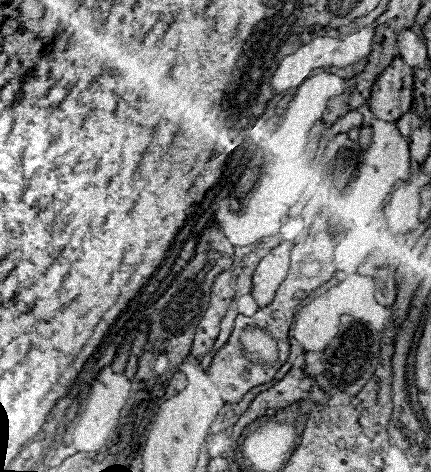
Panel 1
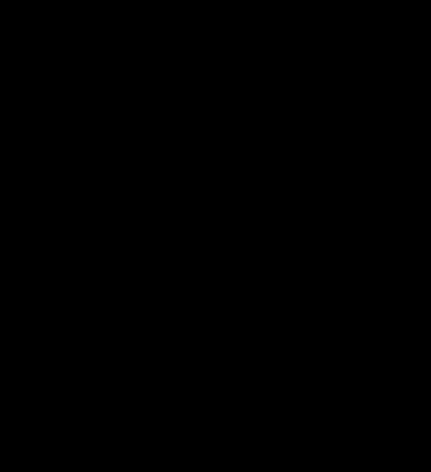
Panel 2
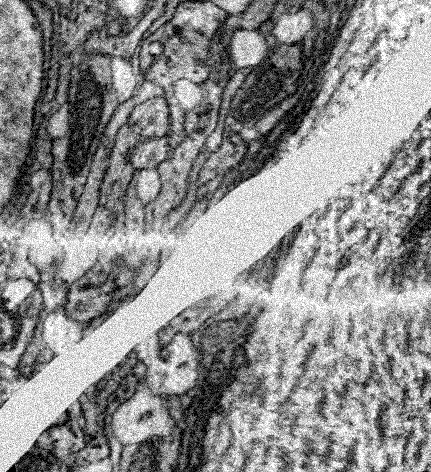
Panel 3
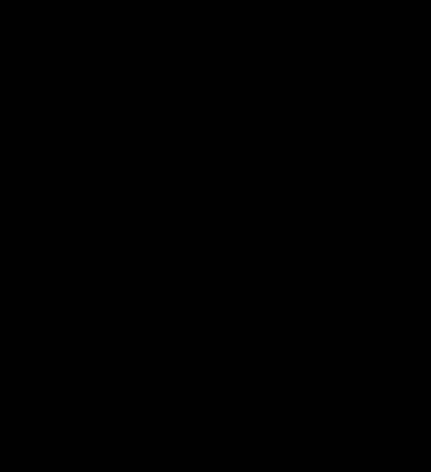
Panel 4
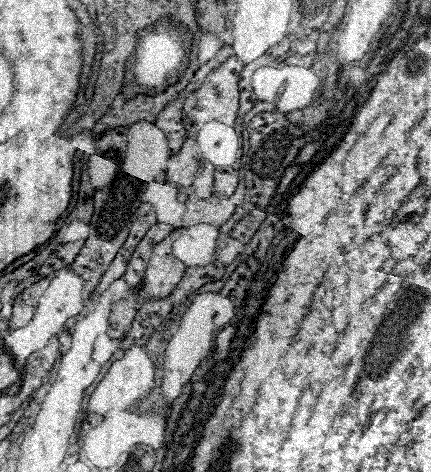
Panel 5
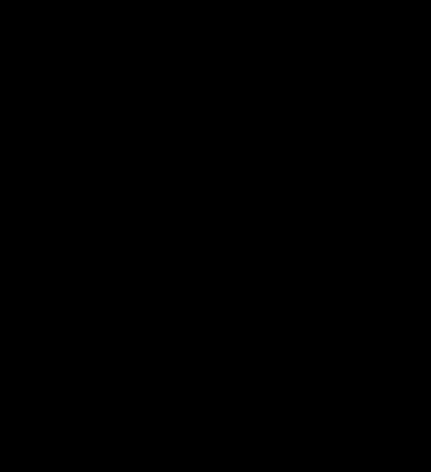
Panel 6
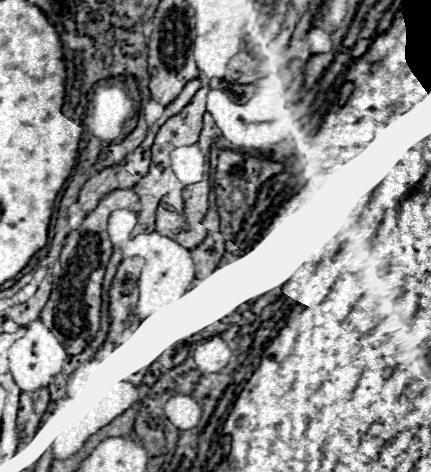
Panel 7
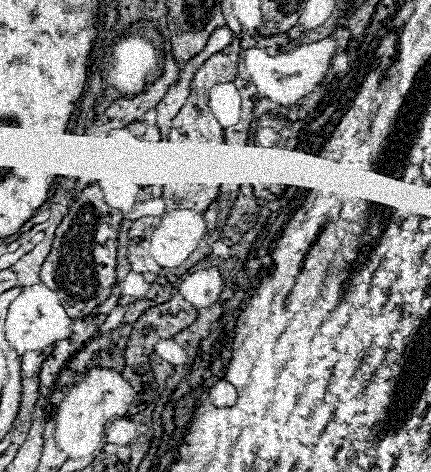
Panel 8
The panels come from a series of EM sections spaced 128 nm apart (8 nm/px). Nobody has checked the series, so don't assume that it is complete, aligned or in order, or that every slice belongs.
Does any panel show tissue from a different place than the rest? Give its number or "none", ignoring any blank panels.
none

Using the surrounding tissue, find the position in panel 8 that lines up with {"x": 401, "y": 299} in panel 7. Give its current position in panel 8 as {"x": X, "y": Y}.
{"x": 411, "y": 244}

